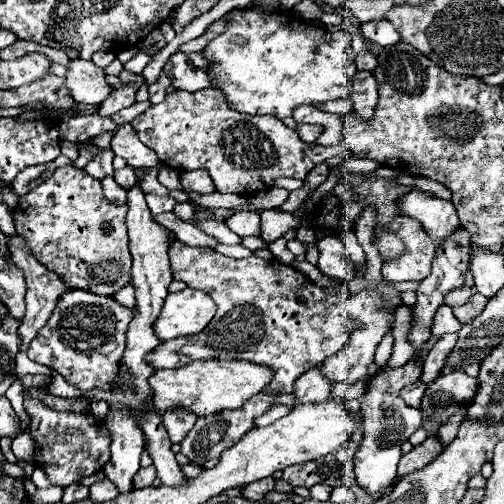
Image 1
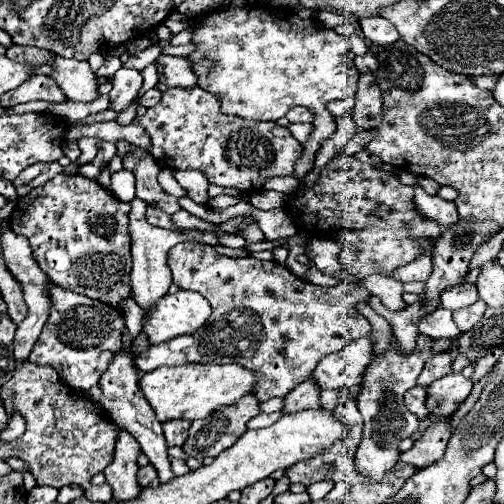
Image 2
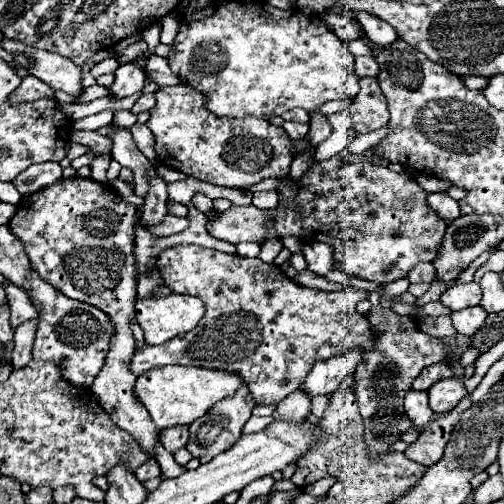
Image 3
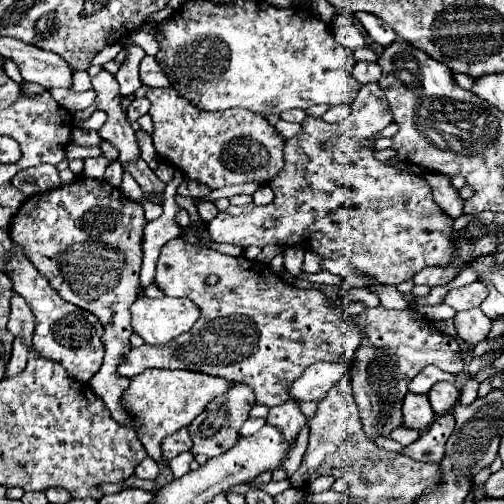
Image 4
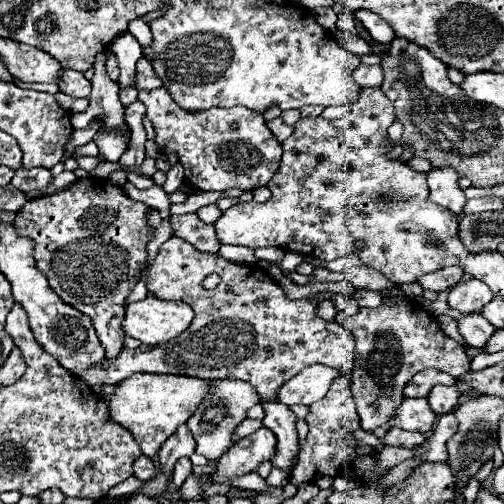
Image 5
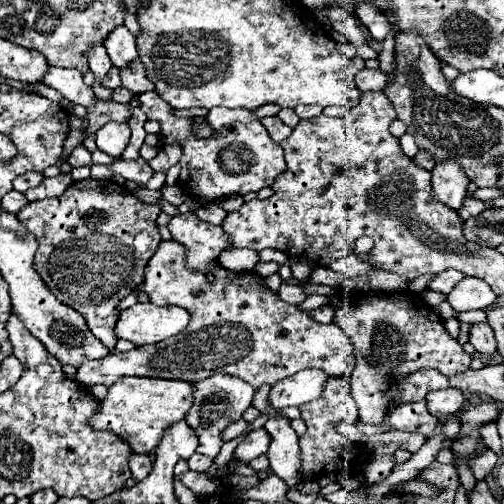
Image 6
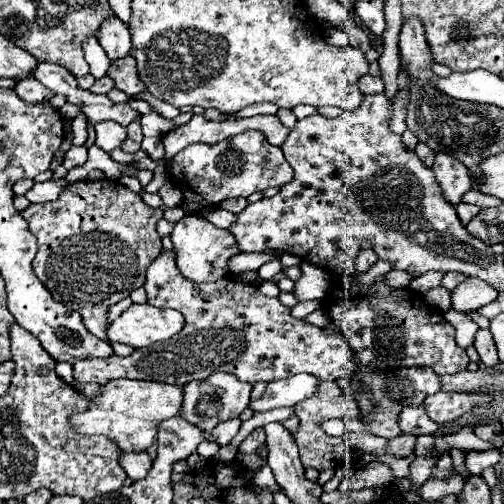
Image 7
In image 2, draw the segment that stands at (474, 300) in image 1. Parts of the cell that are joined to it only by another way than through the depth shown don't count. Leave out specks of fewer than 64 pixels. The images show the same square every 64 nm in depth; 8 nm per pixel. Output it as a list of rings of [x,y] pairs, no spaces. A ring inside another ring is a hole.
[[[476,300],[474,304],[456,310],[456,312],[454,312],[454,322],[458,324],[458,328],[460,328],[462,332],[466,332],[466,330],[470,330],[470,328],[482,318],[484,310],[486,310],[484,300]]]

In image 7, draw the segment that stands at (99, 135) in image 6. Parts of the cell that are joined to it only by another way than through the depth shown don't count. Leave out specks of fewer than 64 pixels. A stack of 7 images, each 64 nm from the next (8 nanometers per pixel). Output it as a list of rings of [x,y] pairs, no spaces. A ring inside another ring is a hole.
[[[100,122],[96,126],[96,146],[112,152],[120,146],[120,124],[116,122]]]

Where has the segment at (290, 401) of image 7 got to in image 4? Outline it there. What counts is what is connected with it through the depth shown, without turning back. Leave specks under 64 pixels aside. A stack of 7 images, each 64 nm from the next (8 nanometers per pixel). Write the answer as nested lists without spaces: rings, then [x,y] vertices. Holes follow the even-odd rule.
[[[316,362],[304,370],[304,376],[300,376],[300,380],[296,380],[290,396],[300,402],[320,402],[330,392],[330,388],[334,388],[336,380],[340,380],[344,374],[348,374],[348,364]]]

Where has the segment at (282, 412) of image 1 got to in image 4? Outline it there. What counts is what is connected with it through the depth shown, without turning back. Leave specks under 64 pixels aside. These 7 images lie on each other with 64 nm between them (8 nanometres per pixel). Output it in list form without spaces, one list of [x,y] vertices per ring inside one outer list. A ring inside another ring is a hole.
[[[248,418],[248,420],[244,422],[244,426],[240,428],[240,434],[242,434],[242,436],[252,436],[252,434],[256,434],[264,424],[266,424],[266,418]]]

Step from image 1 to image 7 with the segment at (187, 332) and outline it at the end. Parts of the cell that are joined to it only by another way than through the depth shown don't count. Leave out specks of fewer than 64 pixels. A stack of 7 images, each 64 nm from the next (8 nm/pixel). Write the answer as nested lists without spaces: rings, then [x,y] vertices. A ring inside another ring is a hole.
[[[132,304],[110,324],[108,340],[142,348],[160,340],[168,340],[182,328],[184,314],[178,310],[162,310],[150,304]]]

